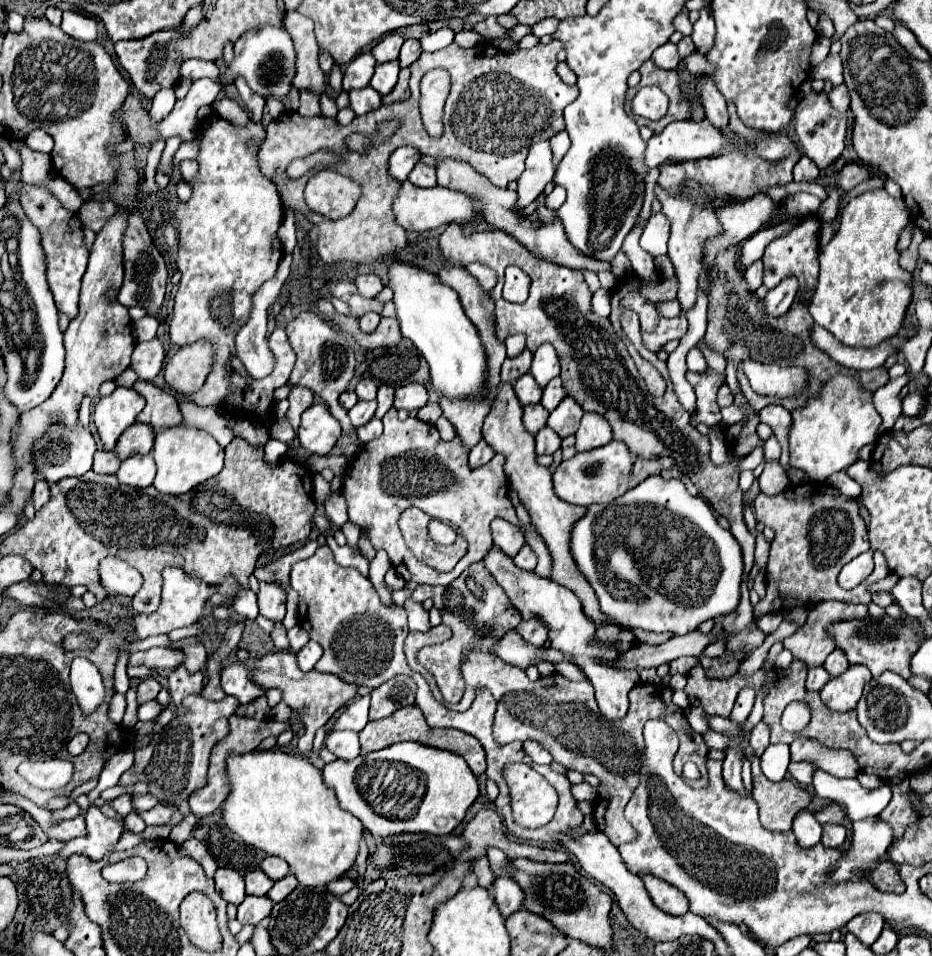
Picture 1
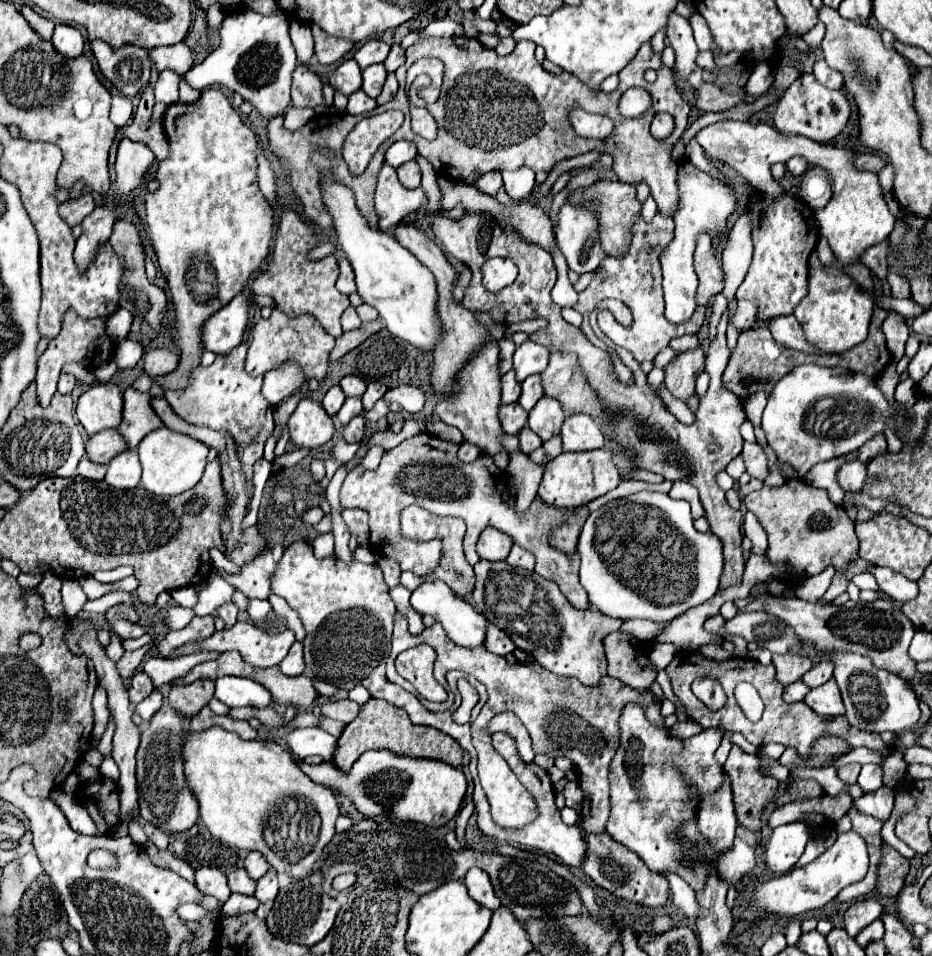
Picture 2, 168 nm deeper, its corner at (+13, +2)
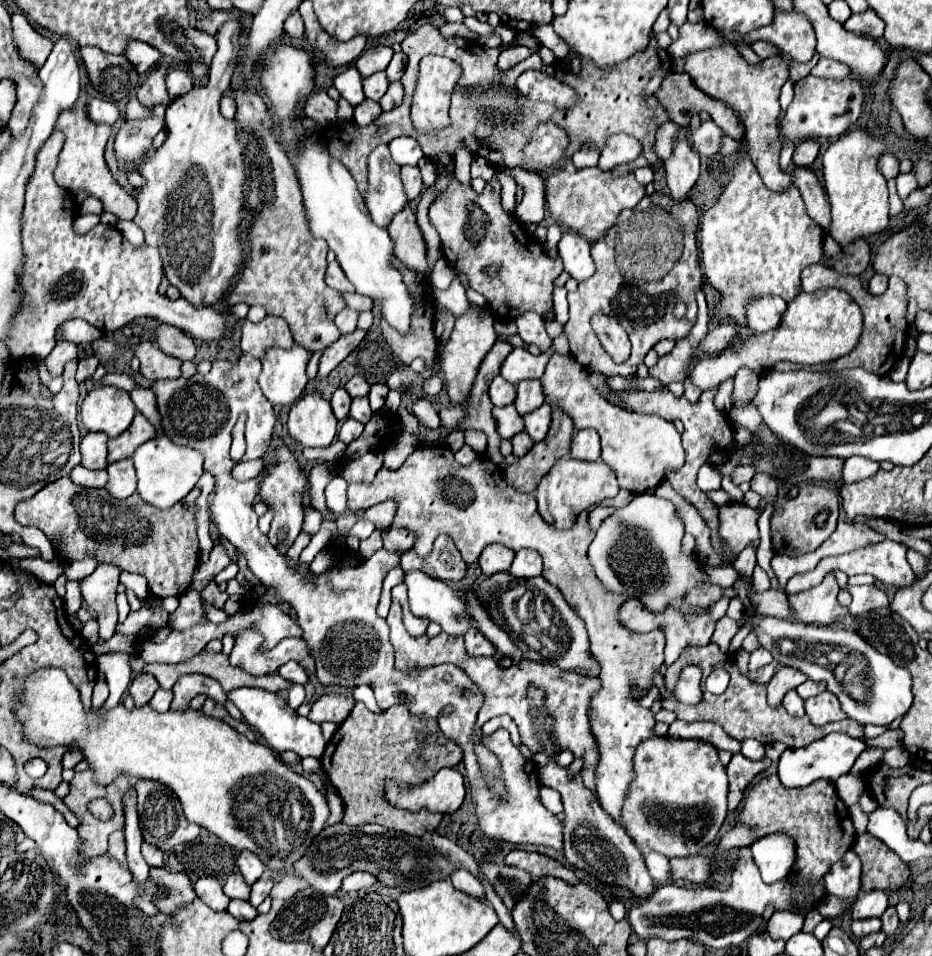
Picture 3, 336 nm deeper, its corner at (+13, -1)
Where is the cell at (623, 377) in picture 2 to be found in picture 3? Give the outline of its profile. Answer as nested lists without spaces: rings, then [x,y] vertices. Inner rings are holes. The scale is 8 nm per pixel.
[[[655,192],[653,196],[645,196],[635,208],[619,212],[617,222],[591,246],[597,272],[589,280],[579,282],[577,290],[569,294],[569,322],[565,324],[571,354],[587,370],[595,370],[603,376],[631,376],[635,374],[637,364],[643,362],[645,354],[659,340],[679,340],[687,336],[697,316],[695,292],[703,284],[695,238],[697,224],[699,214],[691,200],[677,202],[667,194]],[[621,270],[629,270],[629,276]],[[677,292],[679,300],[687,306],[681,320],[673,318]],[[595,314],[617,318],[629,334],[631,356],[625,364],[613,362],[599,344],[599,338],[591,328],[591,318]]]

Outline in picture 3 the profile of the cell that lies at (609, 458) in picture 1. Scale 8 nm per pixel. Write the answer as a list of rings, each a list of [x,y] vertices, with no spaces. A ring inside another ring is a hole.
[[[565,456],[563,460],[559,460],[559,464],[555,464],[555,468],[551,468],[547,476],[543,476],[543,480],[535,490],[535,500],[537,500],[539,514],[547,524],[551,524],[557,530],[567,530],[575,524],[575,518],[583,510],[597,506],[607,498],[615,498],[617,492],[619,486],[615,474],[611,472],[611,468],[607,468],[607,464],[603,464],[601,460],[579,462]]]

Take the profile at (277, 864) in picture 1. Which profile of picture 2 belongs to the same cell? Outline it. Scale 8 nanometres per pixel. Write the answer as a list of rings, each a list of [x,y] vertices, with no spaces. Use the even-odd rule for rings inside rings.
[[[251,851],[249,855],[247,855],[247,859],[245,859],[245,869],[247,869],[247,873],[249,873],[249,877],[251,879],[261,879],[267,871],[269,871],[269,863],[267,863],[267,859],[259,853],[259,851]]]

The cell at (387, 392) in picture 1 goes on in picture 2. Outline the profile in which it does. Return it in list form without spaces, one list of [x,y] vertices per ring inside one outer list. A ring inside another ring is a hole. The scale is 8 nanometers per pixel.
[[[375,381],[375,383],[369,383],[369,385],[367,385],[367,391],[365,391],[365,395],[363,395],[363,409],[369,411],[369,409],[383,397],[385,391],[387,391],[387,387],[385,387],[385,385],[379,385],[377,381]]]

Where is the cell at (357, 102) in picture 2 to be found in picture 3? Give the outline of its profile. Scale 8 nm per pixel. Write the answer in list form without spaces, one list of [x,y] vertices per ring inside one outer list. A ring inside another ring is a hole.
[[[365,100],[365,102],[361,102],[359,106],[355,106],[355,124],[367,126],[367,124],[371,124],[373,120],[377,120],[381,112],[383,112],[383,110],[381,110],[379,102]]]

